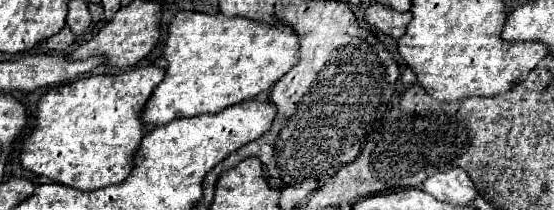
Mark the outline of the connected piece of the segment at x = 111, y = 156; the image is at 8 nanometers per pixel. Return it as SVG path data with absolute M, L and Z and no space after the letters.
M147 65L147 67L127 69L125 73L119 75L91 75L77 83L51 89L37 101L35 127L21 145L19 161L23 169L39 177L47 177L53 183L61 183L79 191L93 191L93 189L121 183L129 175L129 169L133 169L131 165L133 151L139 147L145 135L141 111L151 91L157 87L157 83L161 83L163 77L165 73L161 67Z

